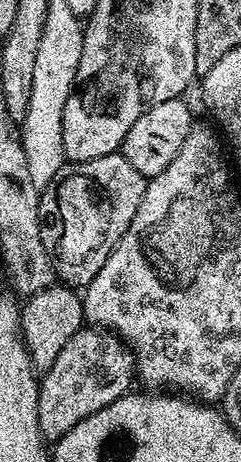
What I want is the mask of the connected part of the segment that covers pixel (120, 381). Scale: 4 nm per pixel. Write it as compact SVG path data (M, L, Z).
M83 327L68 343L64 343L64 348L60 350L60 355L56 355L56 363L48 367L41 374L38 387L38 422L43 438L47 442L57 443L76 423L88 419L96 411L108 407L118 397L124 397L131 392L136 381L136 362L133 353L126 348L125 341L121 337L110 331L103 331L97 327Z

